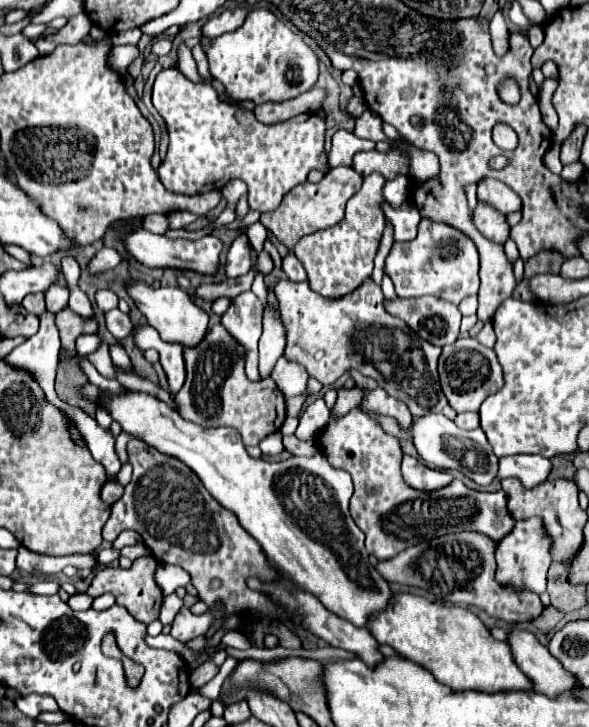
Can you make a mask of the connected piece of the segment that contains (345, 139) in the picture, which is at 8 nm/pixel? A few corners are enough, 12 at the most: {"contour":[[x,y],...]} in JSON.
{"contour":[[349,131],[333,135],[329,165],[351,165],[353,155],[375,145]]}

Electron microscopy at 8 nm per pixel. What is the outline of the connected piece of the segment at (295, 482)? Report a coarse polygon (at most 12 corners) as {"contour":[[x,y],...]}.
{"contour":[[87,383],[177,457],[269,563],[357,627],[391,589],[321,453],[253,459],[143,391]]}

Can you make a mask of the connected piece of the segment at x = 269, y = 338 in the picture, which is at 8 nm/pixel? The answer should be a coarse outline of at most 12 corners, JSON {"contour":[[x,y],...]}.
{"contour":[[267,287],[259,371],[269,377],[285,351],[285,327],[273,287]]}

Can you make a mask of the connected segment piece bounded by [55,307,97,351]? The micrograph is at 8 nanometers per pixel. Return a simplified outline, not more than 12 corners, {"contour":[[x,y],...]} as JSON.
{"contour":[[69,307],[59,311],[61,345],[75,351],[81,333],[97,333],[97,319],[83,319]]}

